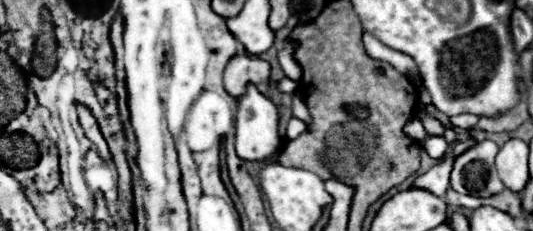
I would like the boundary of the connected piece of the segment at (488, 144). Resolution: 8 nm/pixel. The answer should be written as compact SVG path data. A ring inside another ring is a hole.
M480 141L472 151L466 151L456 159L456 167L452 169L450 185L458 193L490 197L504 189L504 183L498 179L494 157L500 147L494 141Z

